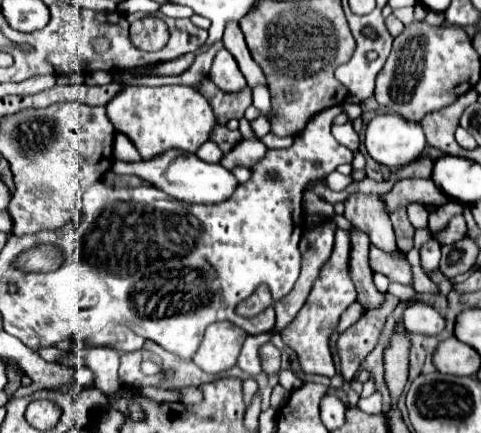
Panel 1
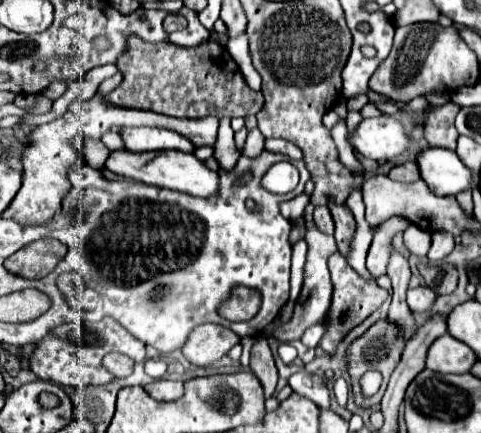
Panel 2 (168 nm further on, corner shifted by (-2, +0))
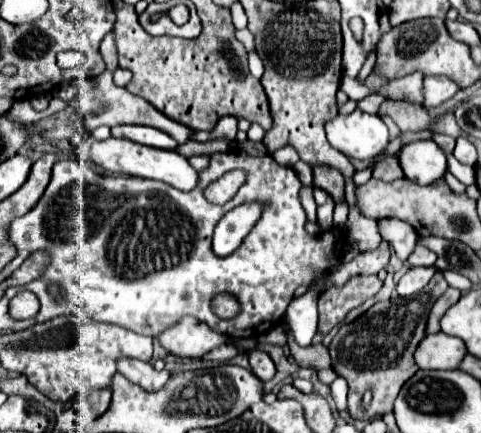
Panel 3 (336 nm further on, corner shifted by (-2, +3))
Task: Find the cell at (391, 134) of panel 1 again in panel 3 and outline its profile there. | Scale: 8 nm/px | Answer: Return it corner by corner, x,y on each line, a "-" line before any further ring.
355,110
327,122
327,140
349,158
373,160
389,146
389,130
377,114

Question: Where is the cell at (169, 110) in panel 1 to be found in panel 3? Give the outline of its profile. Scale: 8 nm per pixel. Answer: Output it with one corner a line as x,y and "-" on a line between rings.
115,126
111,128
111,134
115,138
127,138
137,144
153,146
153,148
165,148
165,150
175,150
179,142
171,138
167,132
151,128
151,126

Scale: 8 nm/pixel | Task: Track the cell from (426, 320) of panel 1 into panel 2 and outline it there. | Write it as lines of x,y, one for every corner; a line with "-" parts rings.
419,285
415,289
407,289
407,303
413,311
427,311
435,301
435,293
429,291
425,285

